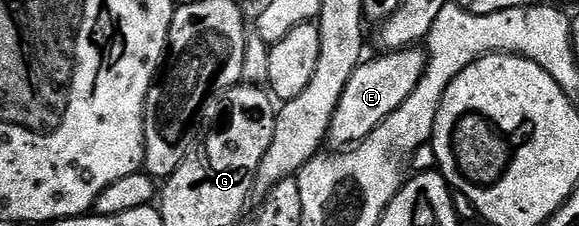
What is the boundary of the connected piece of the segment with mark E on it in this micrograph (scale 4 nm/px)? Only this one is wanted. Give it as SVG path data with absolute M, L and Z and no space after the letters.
M419 46L403 47L401 51L389 51L381 56L381 59L362 61L358 69L350 73L350 81L346 81L342 97L338 97L338 109L334 109L328 129L326 139L336 146L333 148L355 147L370 137L370 133L374 133L374 129L378 129L378 125L382 125L382 121L386 121L386 117L390 117L390 113L394 113L394 109L398 109L398 105L402 105L410 93L414 93L428 64L428 56Z

